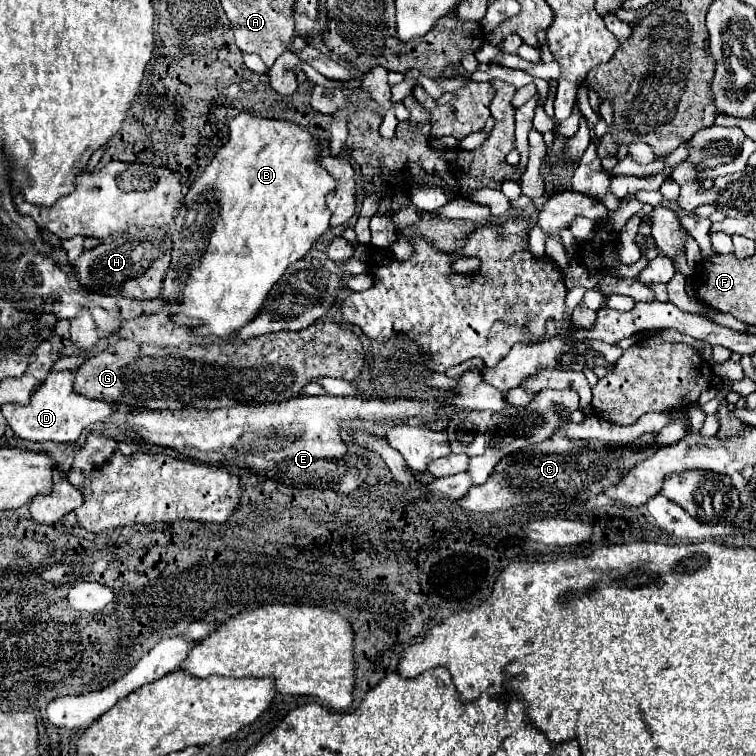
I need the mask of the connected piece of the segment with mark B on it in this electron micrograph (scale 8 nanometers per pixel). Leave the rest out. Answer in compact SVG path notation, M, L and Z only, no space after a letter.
M239 113L231 121L229 131L229 141L205 167L201 177L191 183L183 207L175 217L175 227L171 229L171 263L163 281L163 293L185 303L187 317L203 321L201 327L193 329L193 335L221 335L225 341L259 315L269 291L285 269L303 259L315 239L325 233L331 219L325 195L337 183L317 163L317 137L291 121Z

